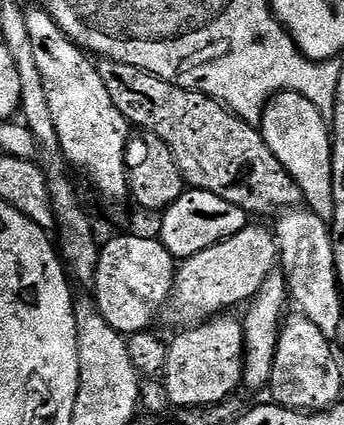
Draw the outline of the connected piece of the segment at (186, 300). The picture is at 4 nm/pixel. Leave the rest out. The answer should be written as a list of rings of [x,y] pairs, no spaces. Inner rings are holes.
[[[246,224],[235,236],[215,244],[211,248],[203,248],[195,256],[184,259],[177,267],[177,276],[173,279],[173,293],[171,295],[171,310],[181,318],[197,318],[193,320],[209,319],[220,315],[228,306],[248,304],[254,296],[263,288],[263,280],[271,276],[279,266],[279,251],[277,249],[277,236],[272,229],[265,226],[253,226]]]

